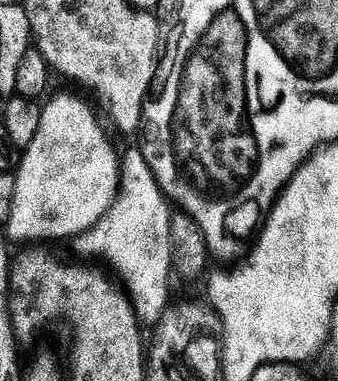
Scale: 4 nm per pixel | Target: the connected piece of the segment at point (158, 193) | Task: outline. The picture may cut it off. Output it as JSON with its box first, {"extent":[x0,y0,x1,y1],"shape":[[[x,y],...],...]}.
{"extent":[75,150,175,324],"shape":[[[144,150],[124,152],[121,164],[121,185],[117,192],[117,199],[113,208],[105,214],[104,219],[91,231],[77,236],[75,246],[85,255],[102,255],[111,266],[117,270],[116,278],[123,284],[124,290],[133,300],[133,307],[137,311],[137,318],[142,324],[156,324],[163,313],[171,307],[169,290],[175,280],[173,266],[173,217],[170,200],[161,186],[157,184],[155,173],[151,173],[151,165],[147,165]]]}

